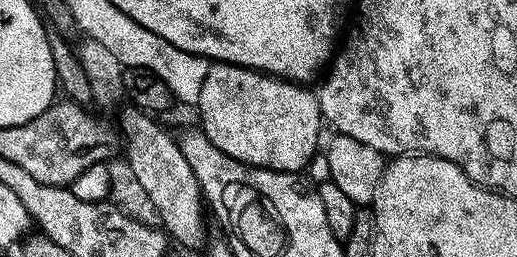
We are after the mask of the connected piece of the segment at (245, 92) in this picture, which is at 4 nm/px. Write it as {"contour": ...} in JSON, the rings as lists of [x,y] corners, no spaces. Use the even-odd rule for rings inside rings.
{"contour":[[[224,64],[210,65],[207,84],[203,84],[203,96],[199,103],[200,129],[204,130],[207,140],[219,148],[219,152],[230,157],[231,162],[254,166],[257,170],[301,174],[317,154],[323,127],[320,97],[309,90],[312,89],[296,82],[286,82],[284,78],[275,78],[271,74],[261,74],[258,70]]]}

